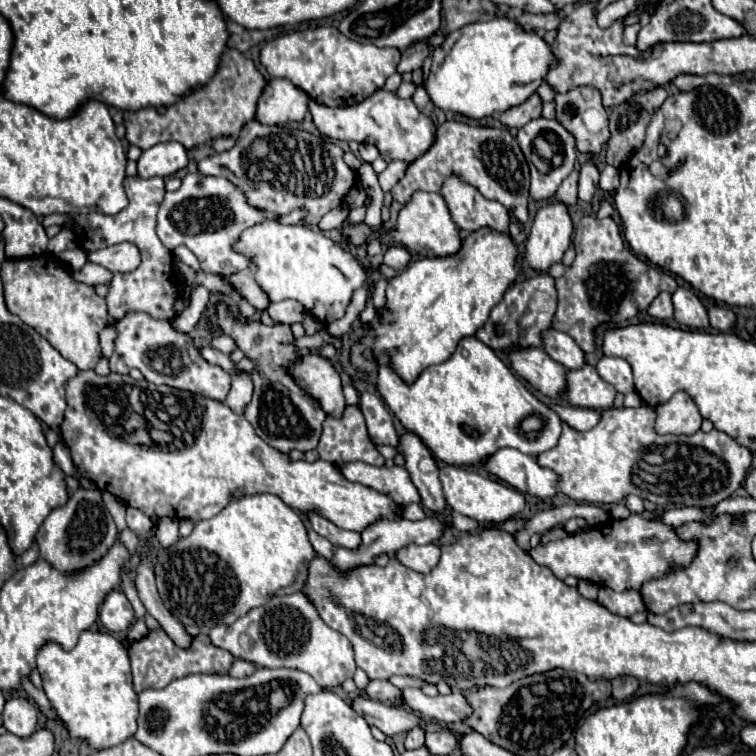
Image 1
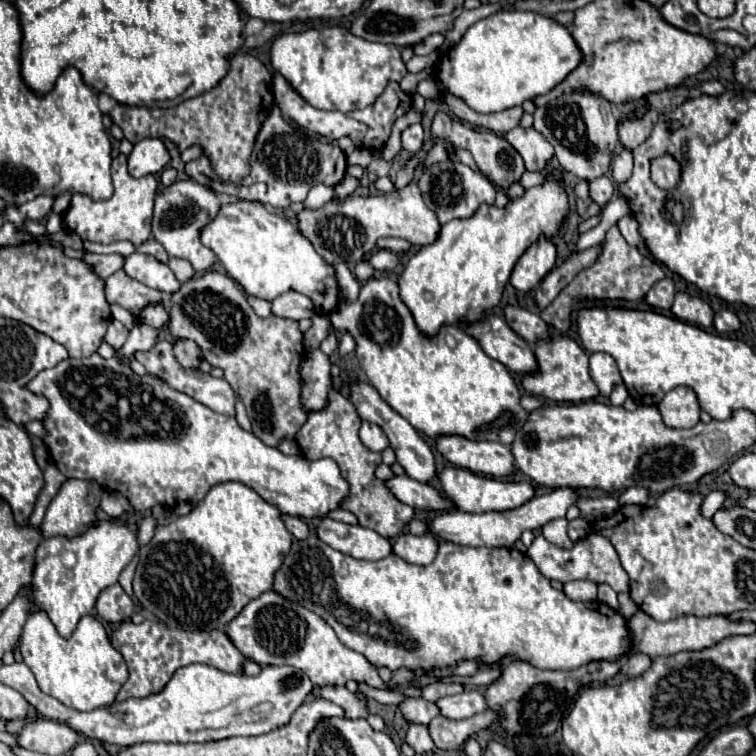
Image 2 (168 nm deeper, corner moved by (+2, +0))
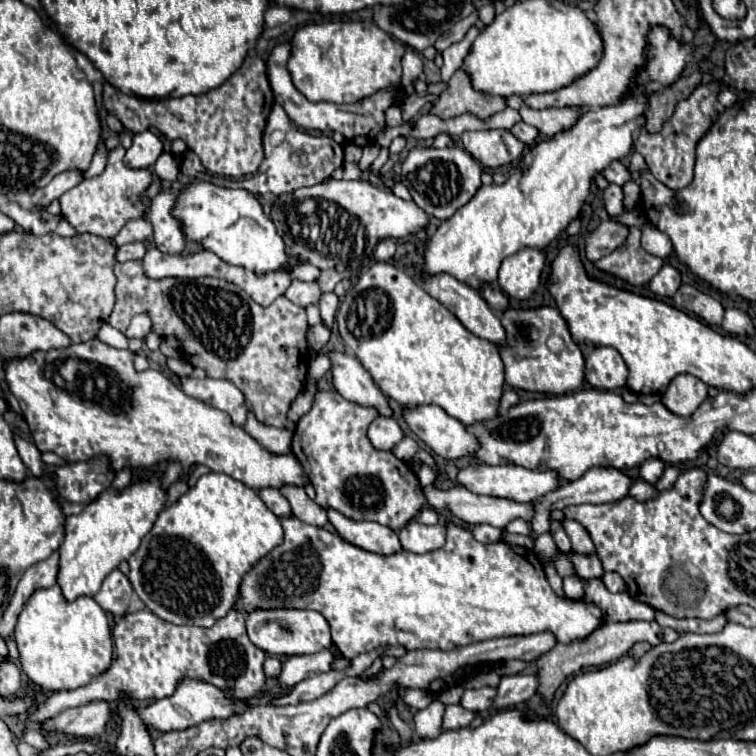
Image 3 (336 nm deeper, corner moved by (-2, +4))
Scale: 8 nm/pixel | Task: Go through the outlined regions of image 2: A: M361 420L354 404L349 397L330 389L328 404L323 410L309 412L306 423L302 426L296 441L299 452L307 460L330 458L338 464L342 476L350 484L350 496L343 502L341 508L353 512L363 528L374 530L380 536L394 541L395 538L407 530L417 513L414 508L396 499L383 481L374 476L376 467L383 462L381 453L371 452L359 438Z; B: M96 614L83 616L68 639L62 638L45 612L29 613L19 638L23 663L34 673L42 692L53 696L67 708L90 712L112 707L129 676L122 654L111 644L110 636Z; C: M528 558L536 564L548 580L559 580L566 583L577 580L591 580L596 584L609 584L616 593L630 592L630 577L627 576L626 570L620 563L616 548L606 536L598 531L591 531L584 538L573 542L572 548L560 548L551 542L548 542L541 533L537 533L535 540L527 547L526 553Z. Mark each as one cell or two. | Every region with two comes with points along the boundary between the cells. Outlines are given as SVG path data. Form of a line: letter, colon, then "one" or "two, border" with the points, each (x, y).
A: one
B: one
C: one

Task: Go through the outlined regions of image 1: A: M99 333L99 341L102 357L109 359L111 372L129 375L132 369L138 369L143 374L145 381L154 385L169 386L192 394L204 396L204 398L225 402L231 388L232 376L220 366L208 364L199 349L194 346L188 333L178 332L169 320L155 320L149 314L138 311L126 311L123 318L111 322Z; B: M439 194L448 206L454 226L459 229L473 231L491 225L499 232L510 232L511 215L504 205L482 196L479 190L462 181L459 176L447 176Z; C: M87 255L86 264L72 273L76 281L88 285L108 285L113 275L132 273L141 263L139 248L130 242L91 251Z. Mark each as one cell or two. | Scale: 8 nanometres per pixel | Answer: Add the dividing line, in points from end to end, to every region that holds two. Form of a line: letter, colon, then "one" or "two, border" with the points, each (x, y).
A: two, border (113, 325), (117, 330), (117, 335), (110, 359)
B: one
C: two, border (89, 260), (102, 264), (113, 274)

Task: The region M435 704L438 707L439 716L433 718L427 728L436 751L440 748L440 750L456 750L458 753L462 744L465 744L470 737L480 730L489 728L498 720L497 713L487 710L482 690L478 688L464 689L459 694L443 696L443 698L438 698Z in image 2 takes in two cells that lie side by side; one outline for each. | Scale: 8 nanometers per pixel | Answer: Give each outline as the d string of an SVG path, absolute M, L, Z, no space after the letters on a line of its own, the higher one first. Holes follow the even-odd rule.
M478 688L464 689L459 694L443 696L438 698L435 704L439 715L449 720L466 720L487 709L482 690Z
M484 710L466 720L449 720L442 715L431 720L428 728L435 750L456 750L460 752L462 744L480 730L489 728L498 720L498 715L491 710Z

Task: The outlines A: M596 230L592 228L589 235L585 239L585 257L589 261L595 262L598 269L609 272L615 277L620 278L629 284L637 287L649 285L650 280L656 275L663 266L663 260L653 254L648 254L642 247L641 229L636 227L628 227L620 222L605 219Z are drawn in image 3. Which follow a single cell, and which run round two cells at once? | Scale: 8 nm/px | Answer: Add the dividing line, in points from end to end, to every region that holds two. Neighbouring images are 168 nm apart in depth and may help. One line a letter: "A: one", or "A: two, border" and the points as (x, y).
A: two, border (629, 228), (625, 239), (595, 263)

